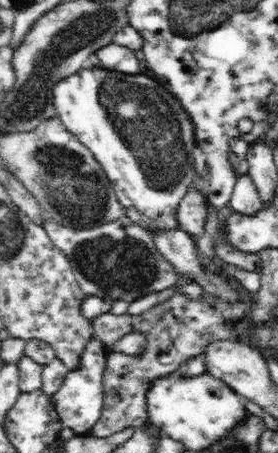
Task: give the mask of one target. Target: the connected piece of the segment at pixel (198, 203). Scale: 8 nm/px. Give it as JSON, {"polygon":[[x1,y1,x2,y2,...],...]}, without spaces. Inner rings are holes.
{"polygon":[[189,191,177,206,177,219,181,230,188,235,195,235,198,238,204,234,204,225,207,215,207,203,194,191]]}

